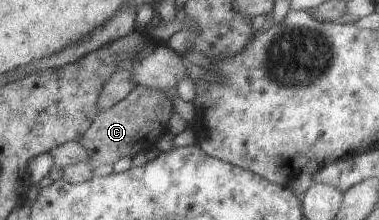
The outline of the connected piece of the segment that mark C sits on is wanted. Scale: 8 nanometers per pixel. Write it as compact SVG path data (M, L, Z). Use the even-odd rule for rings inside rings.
M136 84L128 97L100 111L92 127L81 137L80 142L89 151L94 163L114 165L120 159L134 156L138 151L144 151L146 147L150 148L150 145L154 145L146 141L156 139L162 133L164 127L160 125L168 121L170 113L172 113L172 103L163 90ZM138 139L144 143L138 143Z

